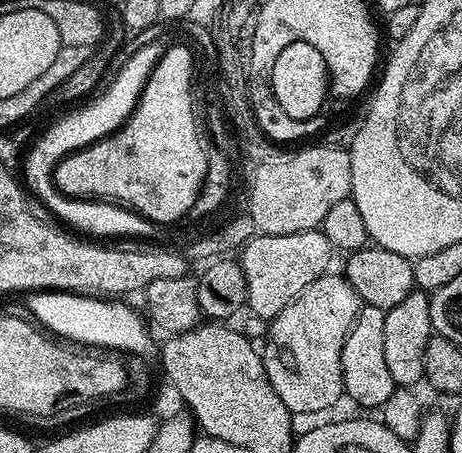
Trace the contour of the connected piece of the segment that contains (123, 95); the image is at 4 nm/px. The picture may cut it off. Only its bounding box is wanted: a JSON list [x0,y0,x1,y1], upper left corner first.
[25,39,167,237]

